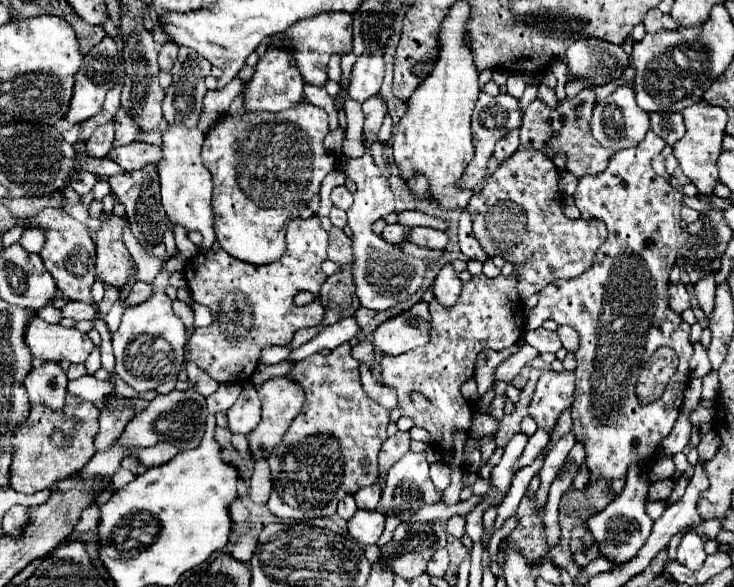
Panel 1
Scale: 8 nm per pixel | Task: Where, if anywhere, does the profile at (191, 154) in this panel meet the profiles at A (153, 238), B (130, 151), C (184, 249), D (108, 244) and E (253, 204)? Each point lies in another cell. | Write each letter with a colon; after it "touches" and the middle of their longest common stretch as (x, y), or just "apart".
A: touches (160, 196)
B: touches (161, 155)
C: touches (180, 226)
D: apart
E: touches (212, 186)

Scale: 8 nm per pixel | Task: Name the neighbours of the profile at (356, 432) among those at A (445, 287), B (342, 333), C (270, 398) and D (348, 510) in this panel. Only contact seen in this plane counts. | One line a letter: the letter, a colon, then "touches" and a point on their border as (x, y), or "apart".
A: apart
B: touches (307, 355)
C: touches (296, 416)
D: touches (341, 499)

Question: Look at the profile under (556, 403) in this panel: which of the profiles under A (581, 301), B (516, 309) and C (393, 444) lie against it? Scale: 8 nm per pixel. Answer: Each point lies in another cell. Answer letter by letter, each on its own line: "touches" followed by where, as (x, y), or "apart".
A: touches (574, 388)
B: apart
C: apart

